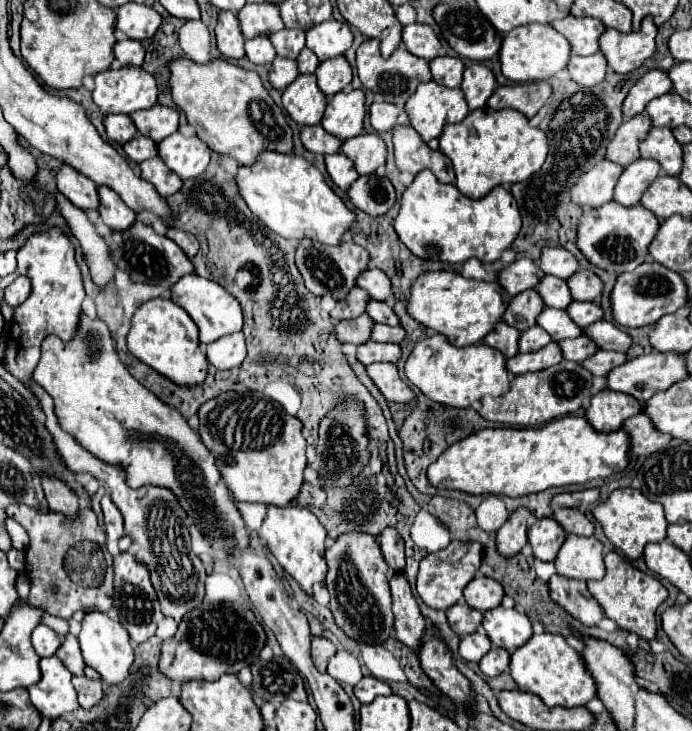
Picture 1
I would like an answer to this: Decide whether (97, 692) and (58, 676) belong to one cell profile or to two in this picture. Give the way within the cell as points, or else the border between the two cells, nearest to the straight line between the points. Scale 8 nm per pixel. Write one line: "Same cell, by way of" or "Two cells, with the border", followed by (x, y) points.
Two cells, with the border (74, 676), (72, 678), (72, 682), (75, 691), (78, 695), (78, 702), (81, 711)

